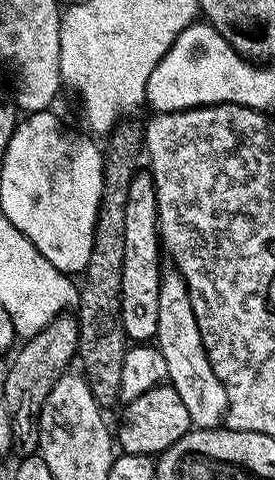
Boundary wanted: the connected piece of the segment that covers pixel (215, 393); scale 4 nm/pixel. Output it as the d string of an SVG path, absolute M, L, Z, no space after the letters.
M169 266L161 273L159 286L159 322L157 323L156 347L160 348L167 362L167 380L183 398L187 406L189 422L193 428L216 428L224 421L225 411L229 409L227 392L223 382L215 374L205 353L203 338L195 322L195 312L191 306L189 291L185 280L177 269Z

